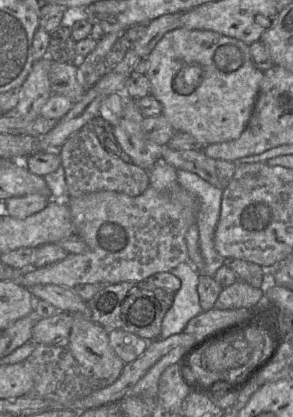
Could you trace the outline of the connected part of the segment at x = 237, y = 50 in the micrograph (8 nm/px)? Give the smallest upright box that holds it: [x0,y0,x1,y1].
[146,27,264,146]

